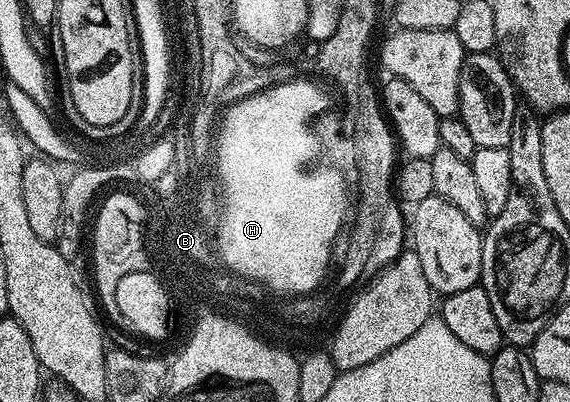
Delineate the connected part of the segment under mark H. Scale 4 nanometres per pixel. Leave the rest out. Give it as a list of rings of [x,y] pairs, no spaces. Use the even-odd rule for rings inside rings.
[[[294,80],[291,82],[281,82],[278,86],[270,86],[267,90],[260,90],[254,97],[248,97],[243,102],[232,104],[224,111],[223,117],[219,122],[219,133],[215,138],[215,156],[221,162],[219,170],[225,177],[225,187],[228,193],[228,209],[226,210],[226,227],[221,233],[222,249],[225,257],[229,259],[230,265],[243,270],[245,273],[254,274],[254,277],[266,278],[270,285],[277,286],[278,289],[299,290],[302,294],[314,293],[314,289],[325,278],[325,273],[331,268],[331,262],[326,257],[329,249],[330,238],[333,231],[337,229],[337,224],[347,215],[347,207],[342,203],[342,184],[341,178],[332,175],[331,177],[321,178],[318,174],[302,173],[302,147],[311,144],[308,141],[305,122],[309,121],[310,115],[316,114],[325,105],[323,89],[321,86],[311,84],[307,80]]]

